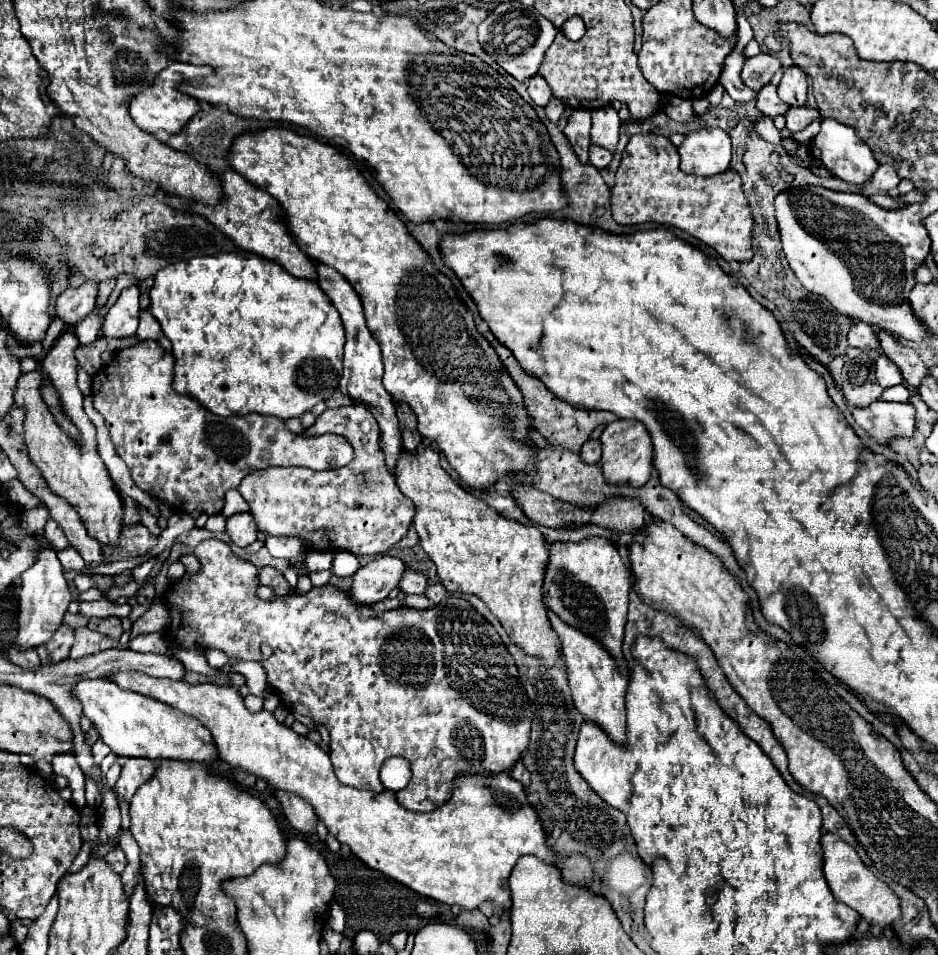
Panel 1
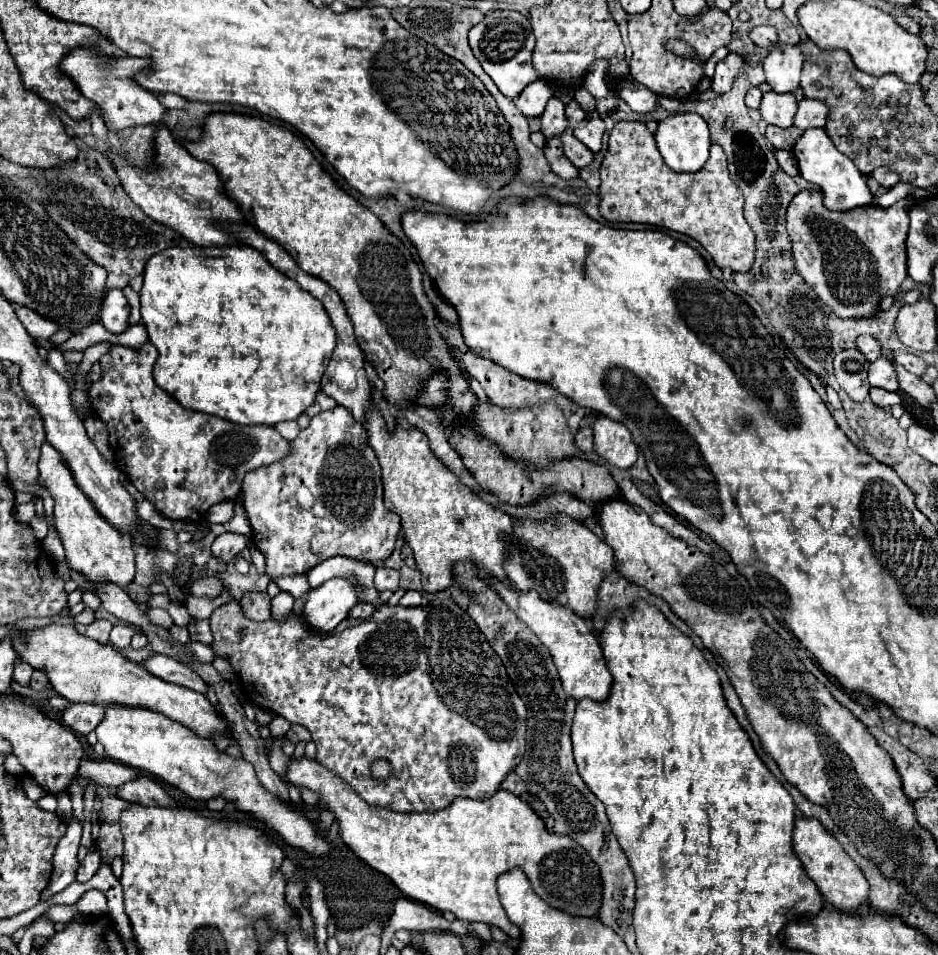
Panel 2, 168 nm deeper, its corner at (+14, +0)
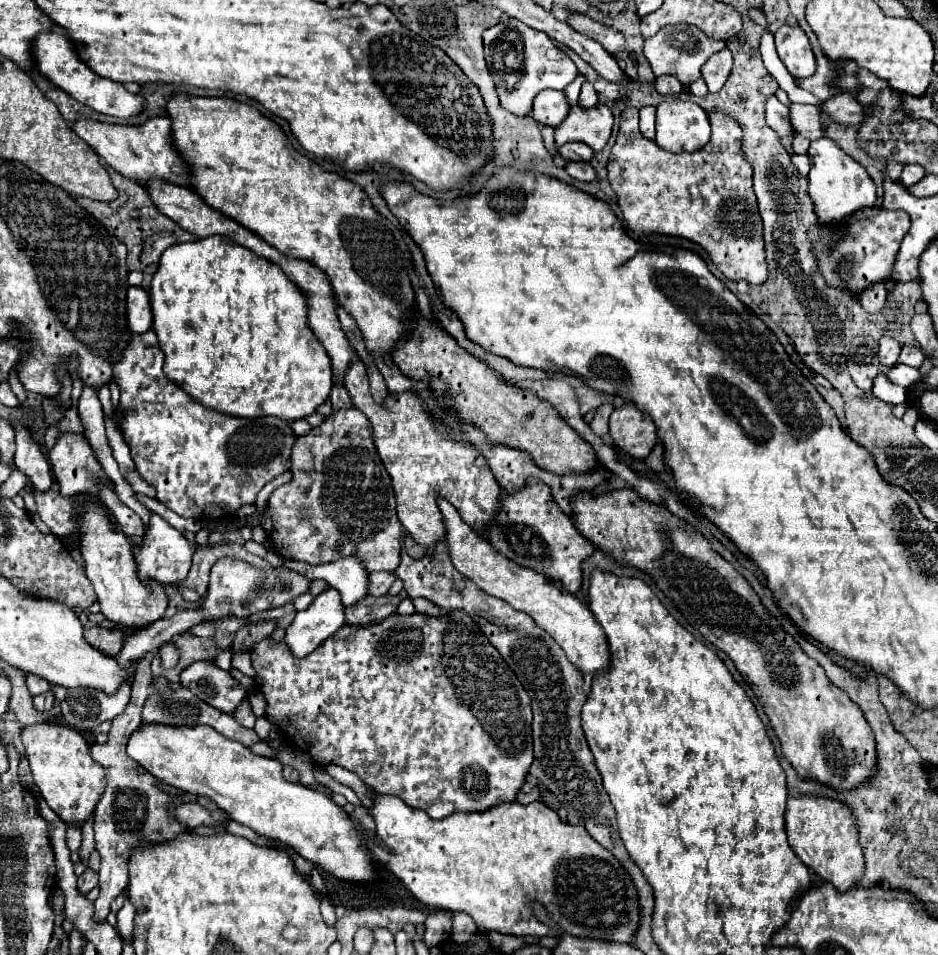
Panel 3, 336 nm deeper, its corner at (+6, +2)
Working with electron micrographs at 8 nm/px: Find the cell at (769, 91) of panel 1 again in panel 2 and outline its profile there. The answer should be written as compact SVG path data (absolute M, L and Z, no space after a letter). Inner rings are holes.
M771 90L763 94L759 112L767 124L773 124L779 128L791 128L797 112L797 100L793 94L777 94Z

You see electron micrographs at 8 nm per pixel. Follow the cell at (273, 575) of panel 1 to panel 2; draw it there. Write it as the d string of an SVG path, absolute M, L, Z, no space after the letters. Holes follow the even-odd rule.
M247 594L241 600L241 608L249 620L263 622L271 618L271 598L267 594Z

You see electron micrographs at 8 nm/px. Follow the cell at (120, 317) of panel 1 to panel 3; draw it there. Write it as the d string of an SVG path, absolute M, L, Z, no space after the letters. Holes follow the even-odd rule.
M143 288L127 290L127 326L131 332L145 332L151 328L151 304L149 294Z

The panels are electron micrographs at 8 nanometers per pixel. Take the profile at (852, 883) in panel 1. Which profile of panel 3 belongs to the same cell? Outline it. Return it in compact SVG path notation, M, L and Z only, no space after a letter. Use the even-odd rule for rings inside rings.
M797 796L789 798L787 802L785 820L789 844L807 868L811 868L825 882L833 884L839 892L847 892L861 884L865 876L865 860L857 840L857 826L849 808L829 798Z

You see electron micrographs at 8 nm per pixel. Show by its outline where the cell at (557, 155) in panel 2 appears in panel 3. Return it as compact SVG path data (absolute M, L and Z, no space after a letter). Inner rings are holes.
M569 162L565 166L565 172L569 176L573 176L575 180L581 180L581 182L593 182L595 180L595 170L591 168L589 162Z

